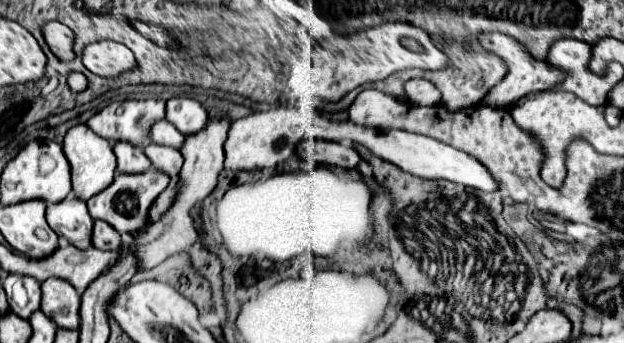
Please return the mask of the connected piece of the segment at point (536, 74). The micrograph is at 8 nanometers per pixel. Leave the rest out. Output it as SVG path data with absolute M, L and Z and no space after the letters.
M495 31L493 33L481 33L481 37L477 37L477 41L486 51L497 55L507 65L507 75L483 99L483 105L487 105L491 109L499 109L499 107L507 107L511 103L517 103L521 97L525 97L529 93L535 93L535 91L553 89L555 85L559 85L567 79L567 71L563 71L561 67L551 65L547 59L543 61L543 59L533 57L517 39L507 37L505 33L495 33Z

